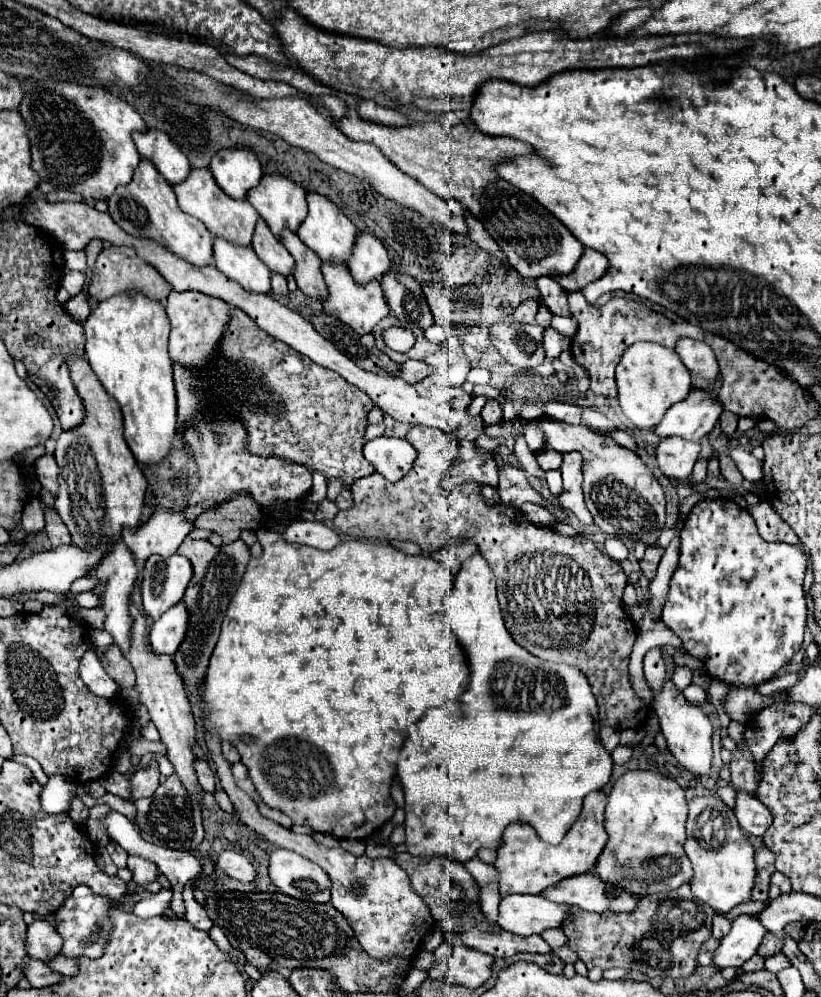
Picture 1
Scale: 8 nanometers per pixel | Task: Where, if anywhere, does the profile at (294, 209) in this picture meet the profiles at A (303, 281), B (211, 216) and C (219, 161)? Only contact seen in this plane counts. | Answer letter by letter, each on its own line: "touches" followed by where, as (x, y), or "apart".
A: touches (286, 228)
B: touches (253, 207)
C: touches (255, 186)

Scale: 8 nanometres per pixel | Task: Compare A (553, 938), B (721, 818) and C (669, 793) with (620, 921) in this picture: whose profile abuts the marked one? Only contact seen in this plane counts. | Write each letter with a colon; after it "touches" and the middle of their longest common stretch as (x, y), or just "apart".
A: touches (565, 935)
B: touches (700, 900)
C: touches (666, 891)

